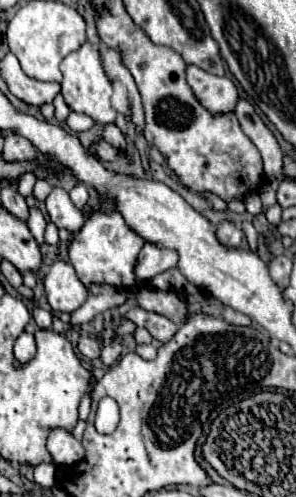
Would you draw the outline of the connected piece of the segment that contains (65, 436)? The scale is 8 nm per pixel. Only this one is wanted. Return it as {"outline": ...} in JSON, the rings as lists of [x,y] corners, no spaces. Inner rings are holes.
{"outline":[[[61,428],[51,430],[51,434],[47,438],[47,450],[59,468],[73,466],[73,464],[81,462],[85,456],[83,444],[79,440],[75,440],[71,432],[61,430]]]}

